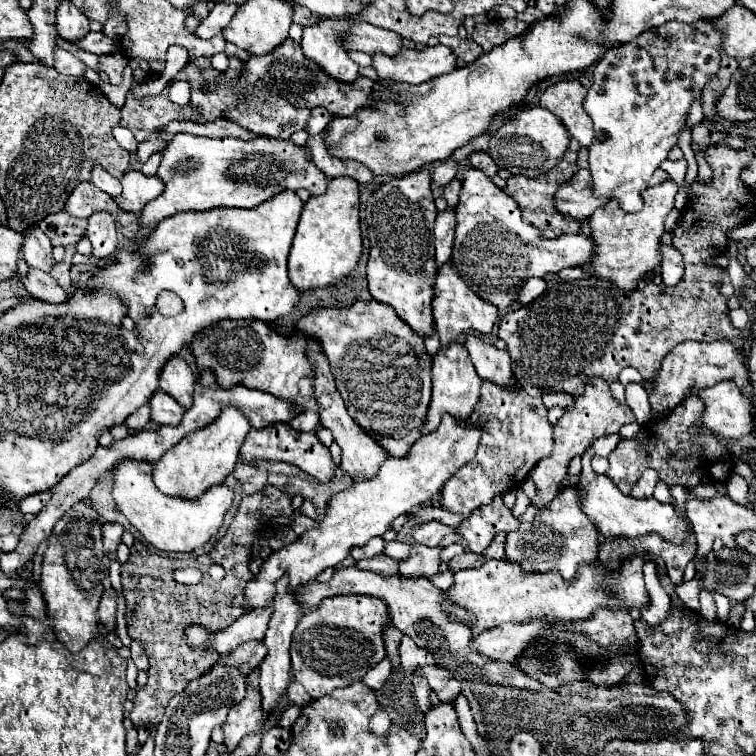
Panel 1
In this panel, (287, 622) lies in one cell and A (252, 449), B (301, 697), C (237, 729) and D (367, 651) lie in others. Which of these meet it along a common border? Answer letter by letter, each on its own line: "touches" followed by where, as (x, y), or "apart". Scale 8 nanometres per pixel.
A: apart
B: touches (288, 686)
C: touches (260, 691)
D: touches (290, 646)

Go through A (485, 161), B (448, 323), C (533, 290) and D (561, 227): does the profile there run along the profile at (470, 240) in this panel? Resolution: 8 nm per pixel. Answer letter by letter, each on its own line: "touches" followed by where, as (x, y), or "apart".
A: touches (481, 171)
B: touches (470, 288)
C: touches (526, 282)
D: touches (532, 223)

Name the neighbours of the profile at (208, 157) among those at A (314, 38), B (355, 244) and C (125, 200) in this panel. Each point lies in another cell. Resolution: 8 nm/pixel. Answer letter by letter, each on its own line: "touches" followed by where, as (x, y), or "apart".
A: apart
B: touches (322, 193)
C: touches (157, 195)

